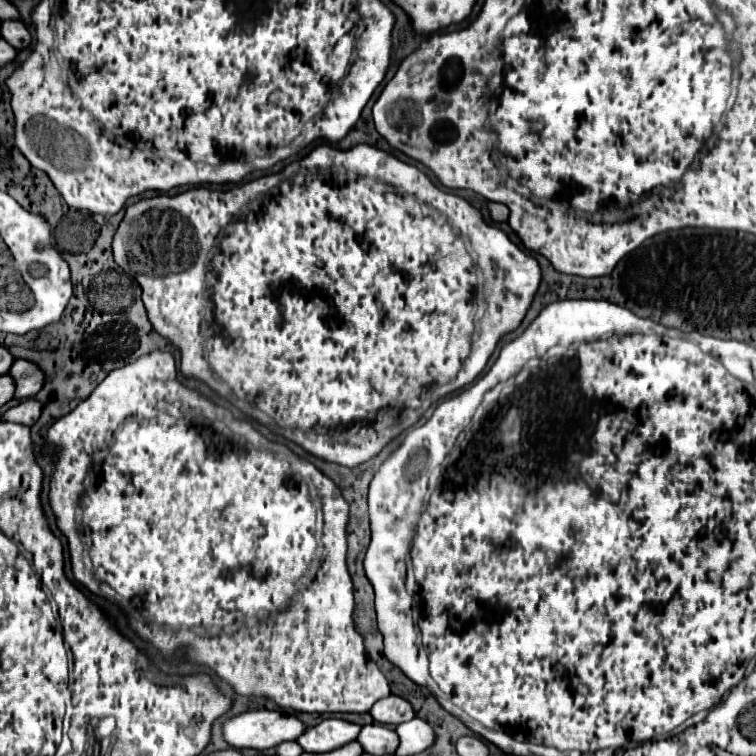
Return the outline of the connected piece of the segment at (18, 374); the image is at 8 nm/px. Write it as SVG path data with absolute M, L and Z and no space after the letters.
M14 360L8 374L12 376L12 380L16 384L14 398L18 398L18 400L36 396L44 382L44 374L40 372L40 368L34 366L32 362L24 362L24 360Z

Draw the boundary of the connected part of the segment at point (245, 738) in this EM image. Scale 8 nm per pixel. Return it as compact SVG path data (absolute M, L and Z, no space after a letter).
M250 710L228 718L222 724L222 734L232 748L266 750L280 742L296 740L304 728L306 726L292 714L278 710Z

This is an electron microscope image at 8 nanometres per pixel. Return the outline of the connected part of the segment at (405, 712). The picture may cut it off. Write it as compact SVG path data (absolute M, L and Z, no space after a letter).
M390 694L388 698L380 698L372 710L370 710L372 718L380 724L400 724L400 722L408 722L414 718L414 710L412 706L400 698L400 696L394 696Z

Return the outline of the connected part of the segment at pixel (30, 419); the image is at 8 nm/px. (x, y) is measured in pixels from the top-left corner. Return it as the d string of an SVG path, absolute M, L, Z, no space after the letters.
M26 400L26 402L6 410L2 420L24 424L24 426L32 426L40 418L40 410L42 410L42 406L36 400Z

